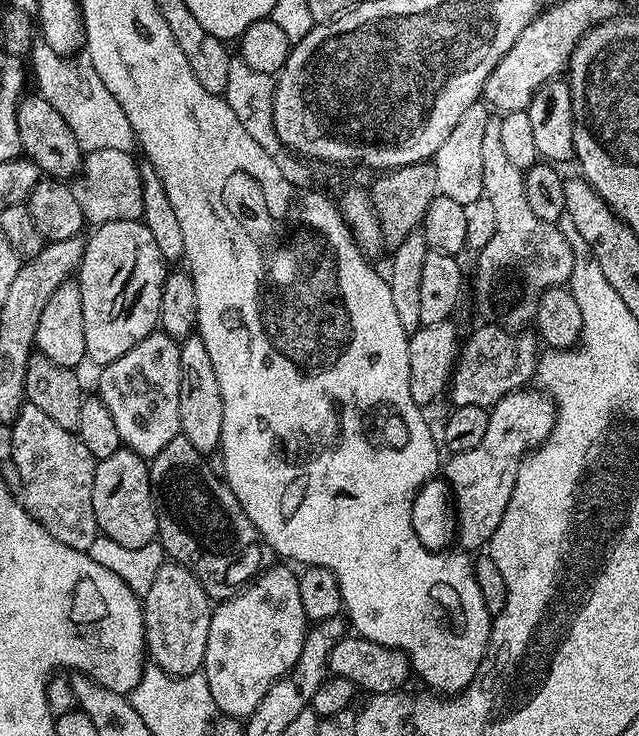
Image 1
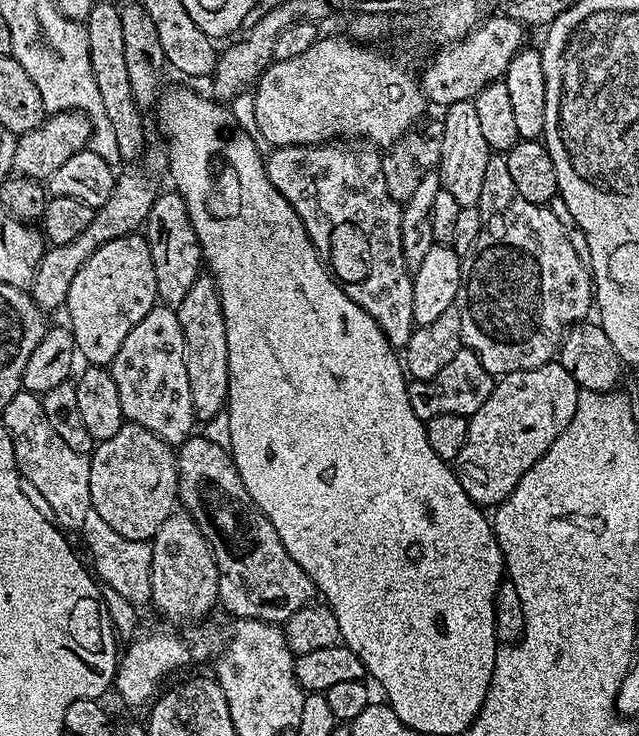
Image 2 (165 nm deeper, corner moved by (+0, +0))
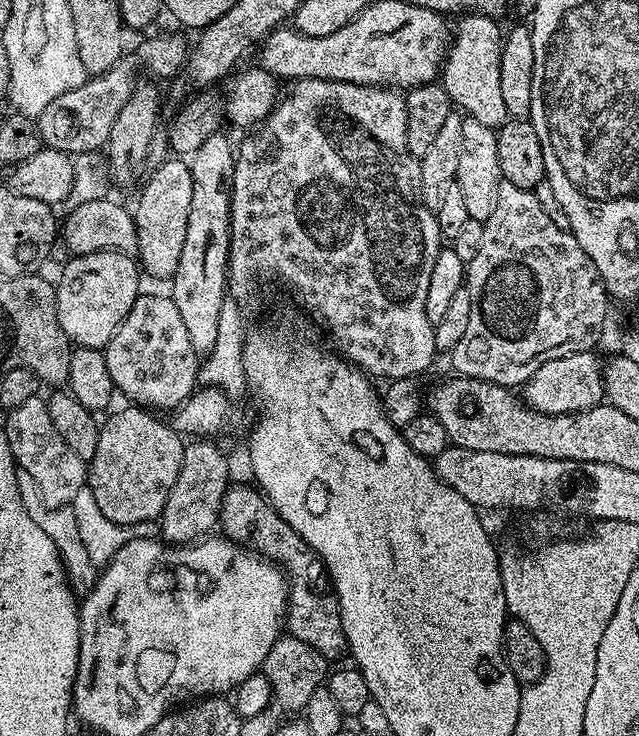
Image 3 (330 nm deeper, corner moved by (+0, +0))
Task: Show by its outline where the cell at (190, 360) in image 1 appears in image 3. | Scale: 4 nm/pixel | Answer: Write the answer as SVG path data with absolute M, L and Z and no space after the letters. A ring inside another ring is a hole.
M217 134L206 138L202 146L190 157L194 194L190 197L190 215L186 221L186 243L182 245L182 259L178 270L170 281L170 295L174 306L178 306L178 315L190 334L190 342L198 354L207 354L214 350L217 341L218 318L221 317L222 304L228 295L228 255L230 254L230 210L232 209L232 183L236 169L234 144Z

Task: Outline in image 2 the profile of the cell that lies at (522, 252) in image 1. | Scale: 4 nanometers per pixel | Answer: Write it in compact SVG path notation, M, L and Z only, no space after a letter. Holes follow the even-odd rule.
M492 154L488 157L478 207L482 218L480 233L460 266L460 342L476 353L478 362L482 362L490 375L499 378L549 363L559 353L564 333L573 324L589 319L594 308L594 285L585 261L570 242L568 229L558 222L558 218L554 218L552 212L534 202L526 202L526 198L518 194L510 178L510 166L506 166L503 155Z

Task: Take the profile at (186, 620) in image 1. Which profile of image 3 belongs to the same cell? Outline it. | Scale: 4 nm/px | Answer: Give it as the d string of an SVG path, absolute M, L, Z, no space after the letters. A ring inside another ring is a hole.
M196 438L185 443L182 454L182 470L178 470L178 478L170 490L170 498L166 498L166 506L158 521L159 535L173 546L183 546L198 540L203 540L219 525L220 507L224 492L230 487L228 480L228 460L223 452L208 438Z

